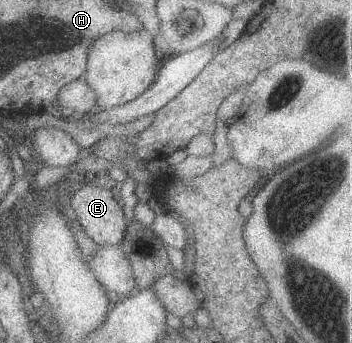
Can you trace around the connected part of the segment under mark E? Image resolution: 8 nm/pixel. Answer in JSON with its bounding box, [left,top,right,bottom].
[70,183,127,246]

